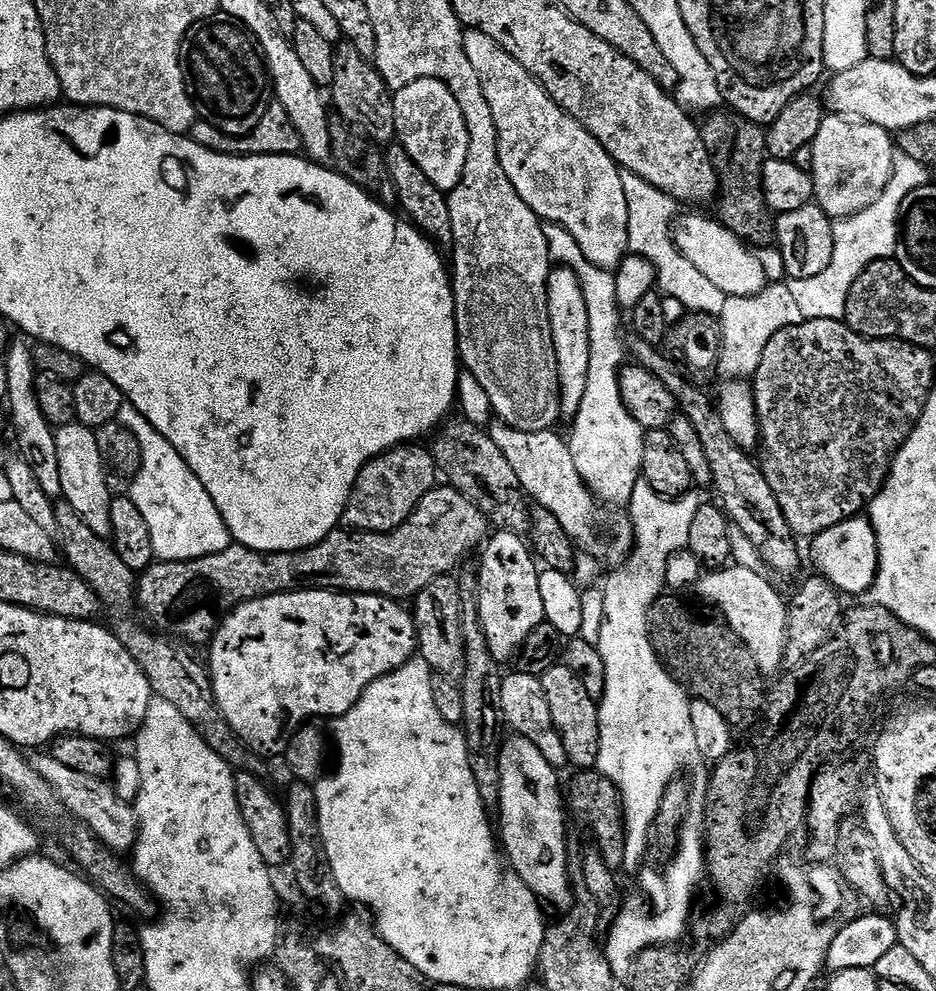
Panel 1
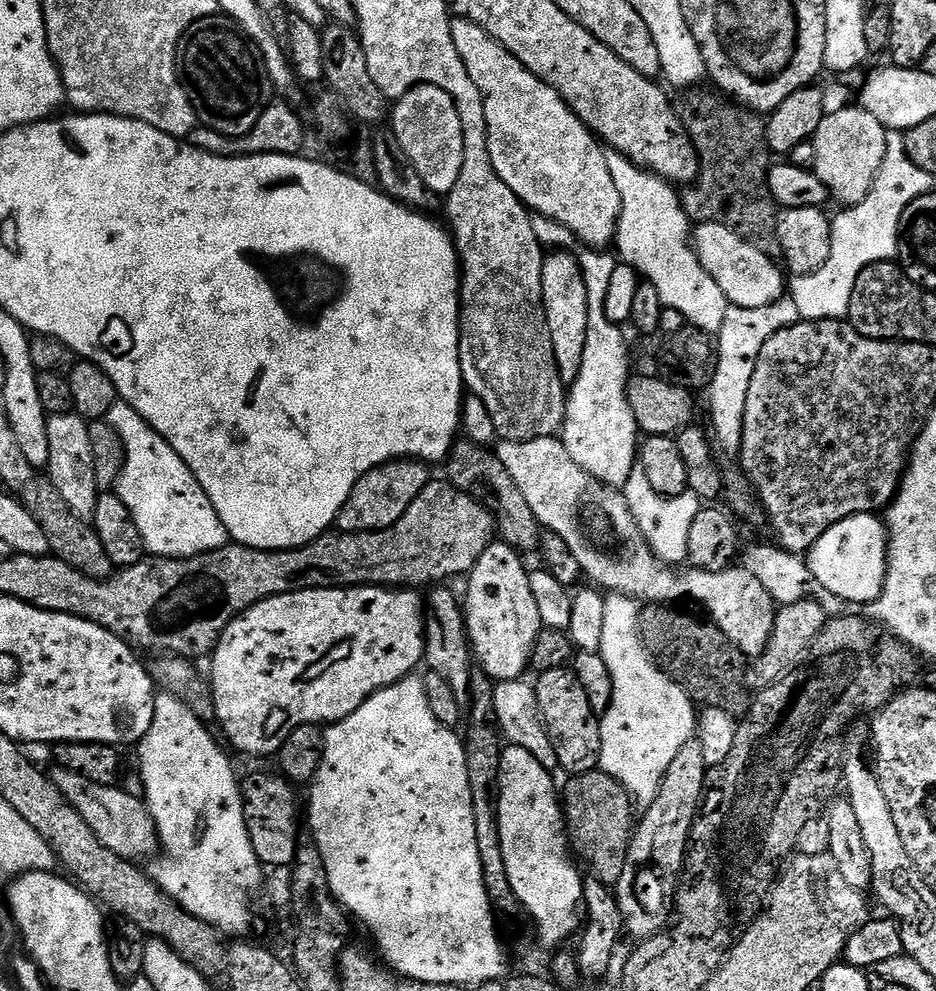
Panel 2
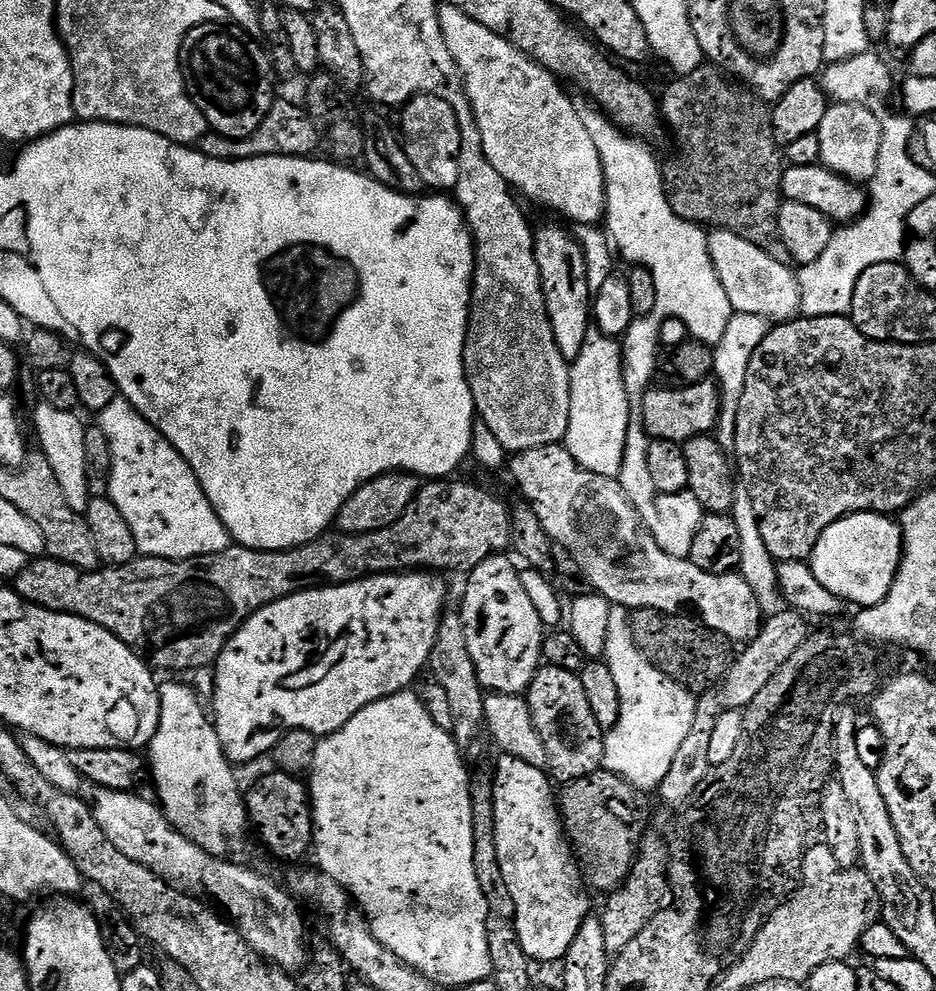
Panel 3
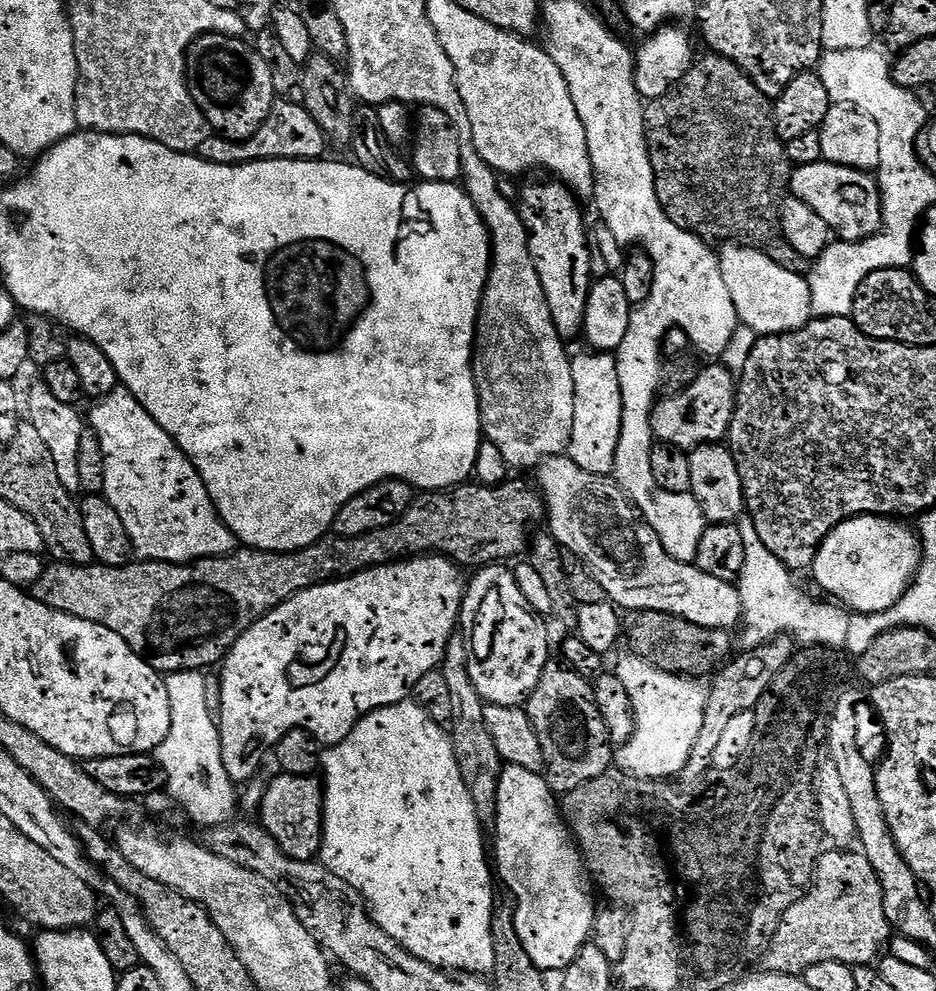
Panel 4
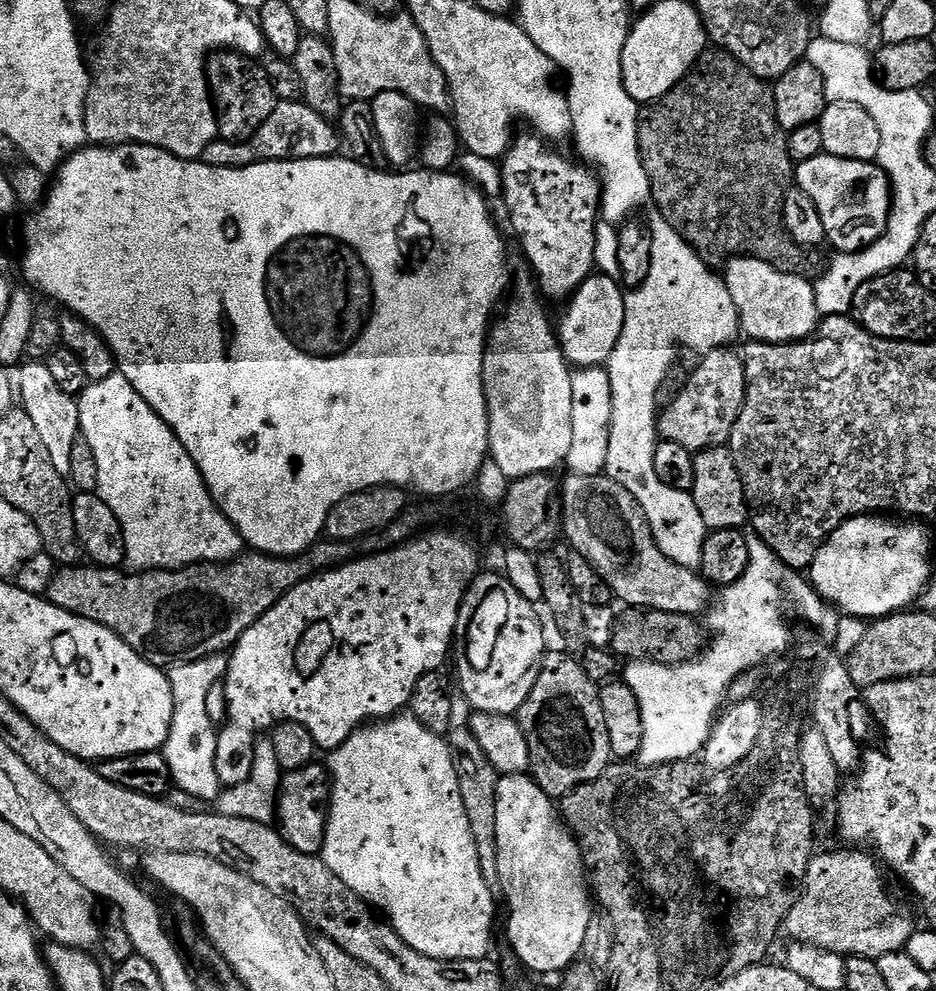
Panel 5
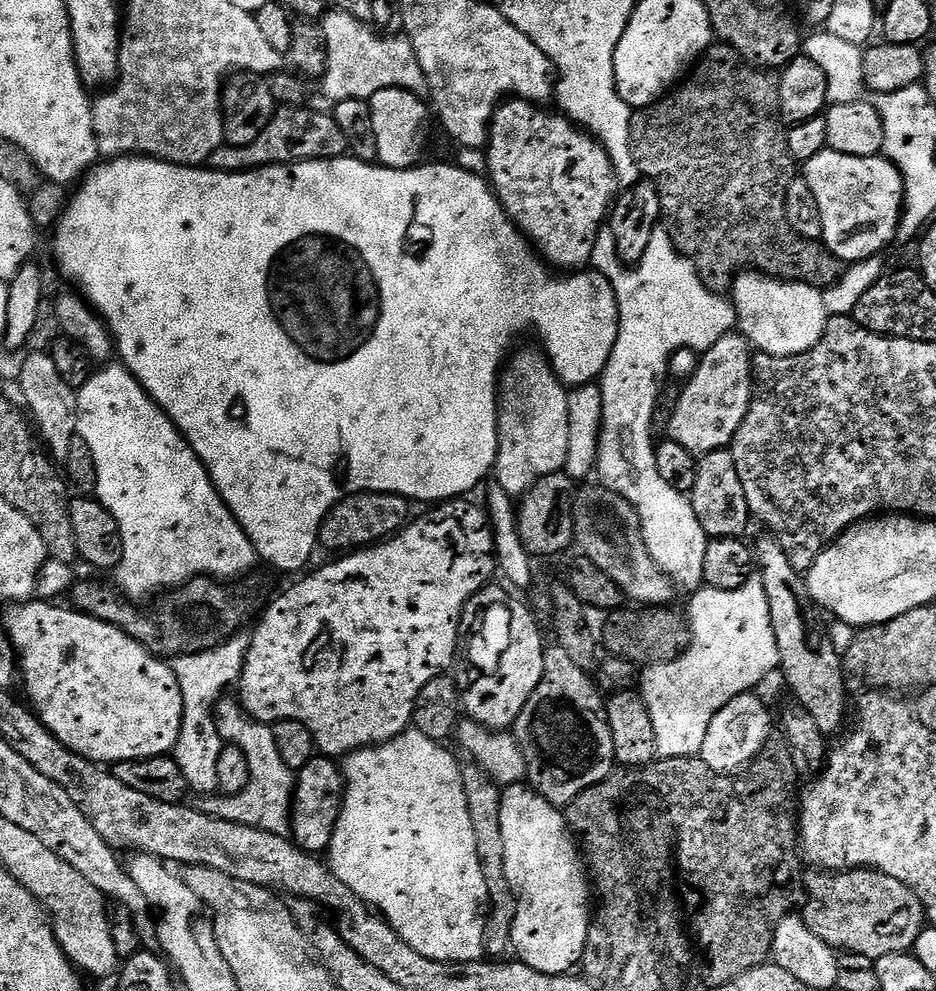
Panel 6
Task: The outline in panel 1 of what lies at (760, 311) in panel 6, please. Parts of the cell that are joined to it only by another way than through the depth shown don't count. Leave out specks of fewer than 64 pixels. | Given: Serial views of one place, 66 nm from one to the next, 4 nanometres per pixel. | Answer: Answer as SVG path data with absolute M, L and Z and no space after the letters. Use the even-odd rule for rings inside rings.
M684 216L675 221L672 237L678 250L708 279L713 286L727 296L758 295L770 284L762 270L760 257L749 245L738 239L719 219L708 216Z

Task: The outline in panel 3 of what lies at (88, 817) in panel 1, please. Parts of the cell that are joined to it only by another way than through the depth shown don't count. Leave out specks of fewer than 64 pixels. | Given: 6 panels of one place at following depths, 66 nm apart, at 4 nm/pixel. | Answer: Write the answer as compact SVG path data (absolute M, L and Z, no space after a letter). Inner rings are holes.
M97 788L91 794L92 813L98 818L98 826L102 826L106 838L110 838L130 862L138 862L166 881L178 882L181 889L204 888L209 901L217 900L228 911L227 919L234 922L240 937L260 955L261 960L271 962L289 974L299 973L309 963L310 944L304 941L302 908L287 889L250 868L212 856L190 842L165 818L159 803L151 804L136 792Z

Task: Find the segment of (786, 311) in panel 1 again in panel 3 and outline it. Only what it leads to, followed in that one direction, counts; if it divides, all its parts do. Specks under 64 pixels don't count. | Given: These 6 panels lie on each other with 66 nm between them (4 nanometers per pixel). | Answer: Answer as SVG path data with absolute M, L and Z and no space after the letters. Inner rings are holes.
M733 313L729 325L726 326L726 333L713 351L713 377L721 394L719 421L715 426L714 435L723 452L729 456L735 455L736 452L738 402L745 393L746 371L749 369L750 359L769 330L769 321L762 319L760 315Z

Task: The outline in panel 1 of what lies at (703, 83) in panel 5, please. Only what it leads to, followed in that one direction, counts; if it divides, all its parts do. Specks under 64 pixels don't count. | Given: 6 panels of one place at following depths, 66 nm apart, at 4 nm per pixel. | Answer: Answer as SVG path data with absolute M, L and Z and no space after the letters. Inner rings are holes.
M717 110L703 121L700 133L712 154L712 165L720 178L715 215L738 239L757 249L776 243L776 221L762 190L762 170L768 156L765 129L731 110Z

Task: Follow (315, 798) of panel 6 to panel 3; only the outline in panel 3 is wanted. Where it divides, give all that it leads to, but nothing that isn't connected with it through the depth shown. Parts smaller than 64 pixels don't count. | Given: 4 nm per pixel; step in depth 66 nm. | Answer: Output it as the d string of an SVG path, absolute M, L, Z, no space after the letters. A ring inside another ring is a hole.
M271 770L252 789L246 792L246 807L251 831L256 831L264 848L276 860L287 866L301 863L304 855L313 851L312 843L312 793L301 777L279 770Z

